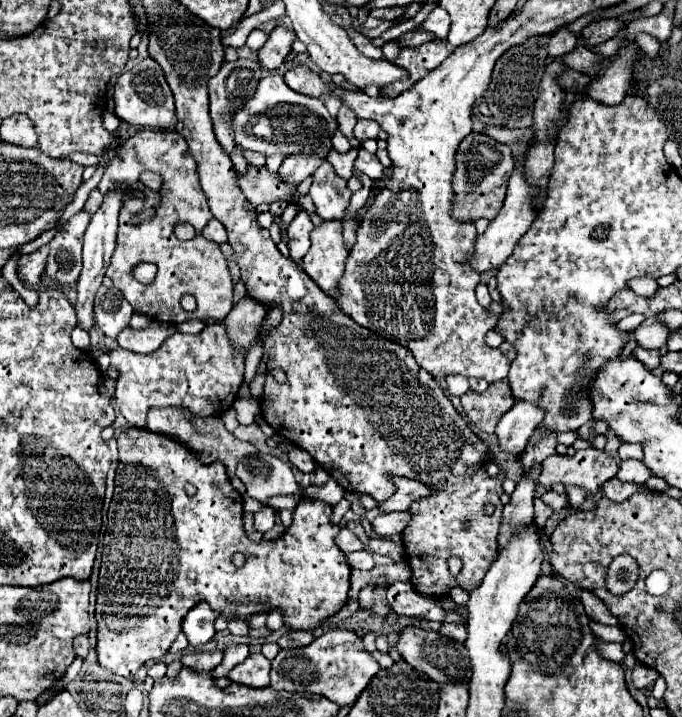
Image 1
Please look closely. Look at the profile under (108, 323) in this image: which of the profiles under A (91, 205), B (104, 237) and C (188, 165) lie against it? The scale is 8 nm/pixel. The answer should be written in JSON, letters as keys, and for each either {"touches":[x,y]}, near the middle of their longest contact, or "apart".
{"A":"apart","B":{"touches":[93,304]},"C":{"touches":[125,298]}}

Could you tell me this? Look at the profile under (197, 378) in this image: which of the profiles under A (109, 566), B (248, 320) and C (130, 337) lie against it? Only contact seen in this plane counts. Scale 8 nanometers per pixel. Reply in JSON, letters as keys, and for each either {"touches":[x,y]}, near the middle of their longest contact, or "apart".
{"A":{"touches":[137,427]},"B":{"touches":[229,340]},"C":{"touches":[148,352]}}

